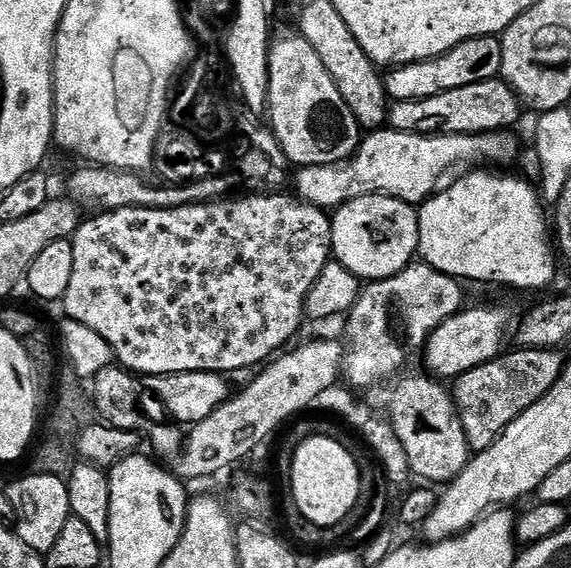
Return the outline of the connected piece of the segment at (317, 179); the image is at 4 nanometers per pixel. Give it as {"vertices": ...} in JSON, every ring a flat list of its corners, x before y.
{"vertices":[[374,129,359,142,357,152,343,163,301,168,297,172,296,195,323,209,343,207,361,195,390,195,411,205,421,205,435,194,438,178,457,163,482,165,485,159,508,162,518,151,518,143,510,134,504,130,485,131,482,135,413,135,393,129]]}

